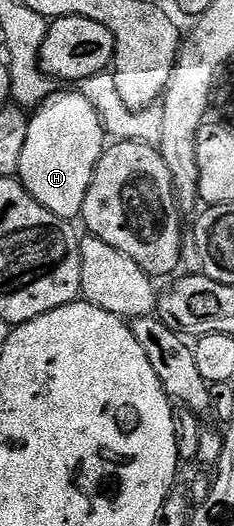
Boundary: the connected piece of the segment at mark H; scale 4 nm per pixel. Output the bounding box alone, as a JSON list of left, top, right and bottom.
[18,91,109,219]

